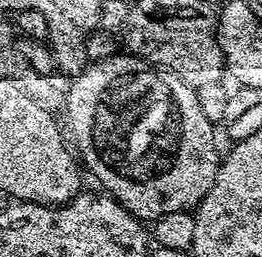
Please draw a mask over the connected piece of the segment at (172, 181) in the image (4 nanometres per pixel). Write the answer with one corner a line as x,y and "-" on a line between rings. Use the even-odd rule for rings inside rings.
120,52
114,54
109,60
93,62
83,67
78,74
70,79
71,87
66,87
66,111
65,119
71,125
71,130
75,133
74,145
77,147
78,157
82,165
91,169
91,174
100,182
102,189
110,197
115,198
122,206
144,223
154,223
156,218
169,216
169,212
181,212
182,210
194,211
199,205
199,201
207,195
209,188
213,188
213,180
219,171
221,161
221,150
215,147
216,127
205,117
205,112
201,112
199,96
194,86
185,85
179,77
168,70
161,70
158,66
144,62
141,58
136,58
130,52

